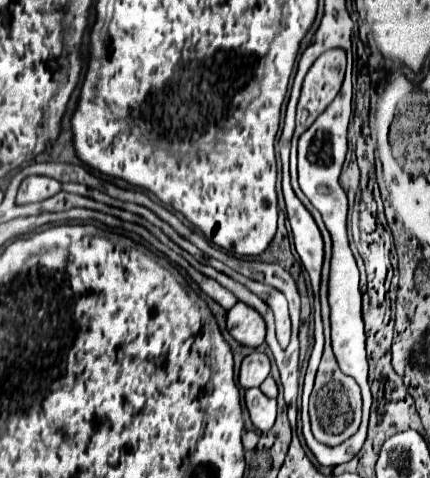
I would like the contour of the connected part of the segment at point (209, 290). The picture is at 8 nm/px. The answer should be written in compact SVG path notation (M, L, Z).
M198 277L198 281L194 281L194 283L198 283L198 287L210 297L210 299L214 299L220 307L224 307L226 311L236 303L236 299L234 299L234 295L228 291L228 289L224 289L222 285L218 285L214 279L210 279L210 277Z

